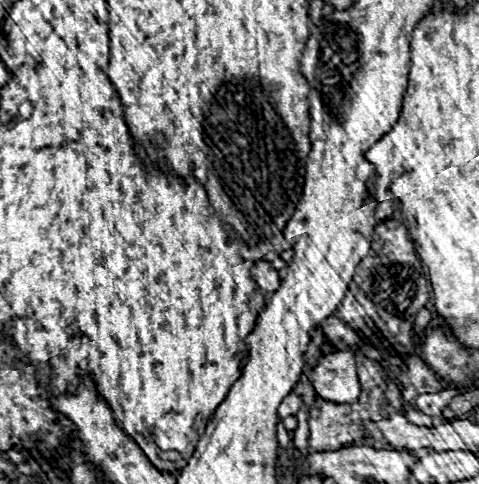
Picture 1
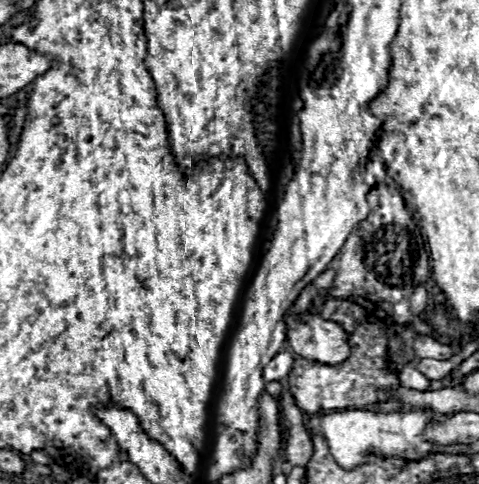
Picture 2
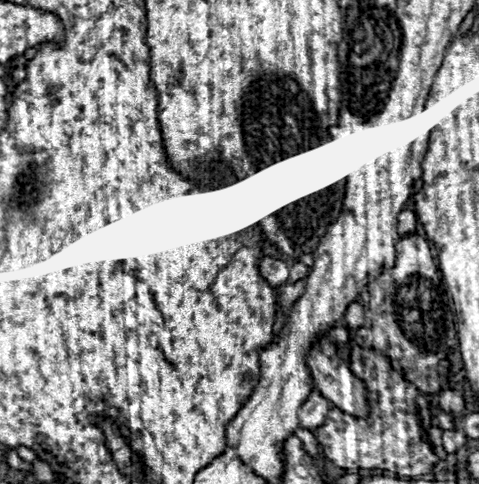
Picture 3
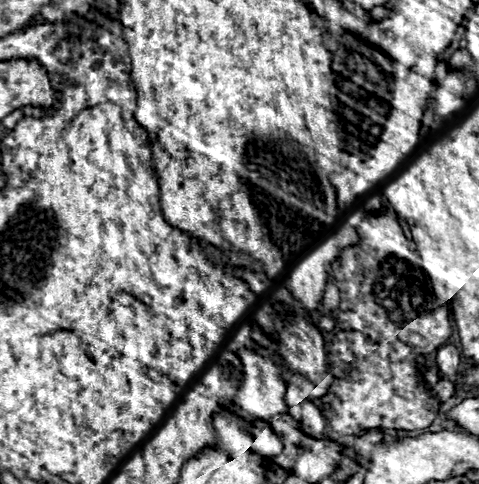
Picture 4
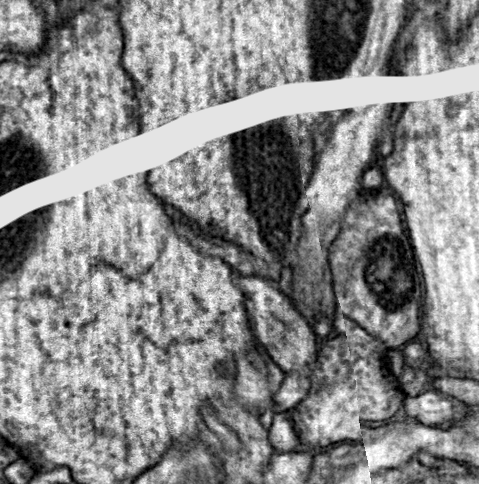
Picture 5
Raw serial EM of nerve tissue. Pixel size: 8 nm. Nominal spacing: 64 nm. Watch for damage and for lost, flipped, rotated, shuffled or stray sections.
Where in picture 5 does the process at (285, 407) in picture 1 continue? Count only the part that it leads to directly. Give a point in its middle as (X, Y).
(295, 389)

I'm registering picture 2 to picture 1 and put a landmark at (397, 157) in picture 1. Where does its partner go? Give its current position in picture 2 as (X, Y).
(399, 110)

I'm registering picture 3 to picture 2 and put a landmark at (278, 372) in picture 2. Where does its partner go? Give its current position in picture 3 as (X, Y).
(310, 422)

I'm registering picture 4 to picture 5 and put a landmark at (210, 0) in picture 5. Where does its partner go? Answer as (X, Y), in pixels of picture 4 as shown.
(220, 46)

